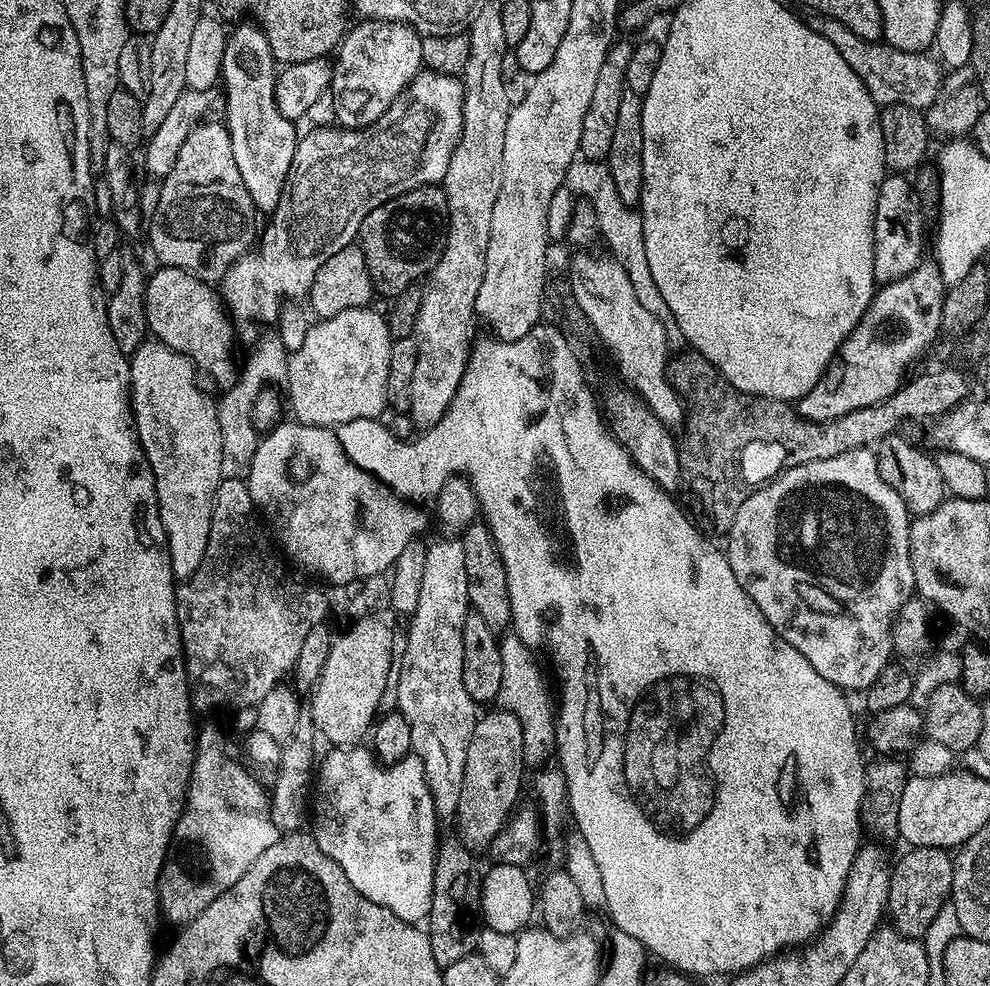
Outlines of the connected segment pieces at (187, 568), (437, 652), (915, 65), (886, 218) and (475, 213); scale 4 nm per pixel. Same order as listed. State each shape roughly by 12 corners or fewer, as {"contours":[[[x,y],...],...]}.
{"contours":[[[155,338],[130,356],[134,427],[171,574],[206,554],[218,404]],[[459,539],[429,543],[398,660],[440,814],[456,811],[478,705],[462,686]],[[824,18],[818,31],[877,105],[925,110],[940,94],[931,55],[864,40]],[[904,174],[876,193],[874,278],[922,264],[924,224]],[[499,7],[469,24],[448,230],[406,393],[420,430],[470,360],[512,109]]]}

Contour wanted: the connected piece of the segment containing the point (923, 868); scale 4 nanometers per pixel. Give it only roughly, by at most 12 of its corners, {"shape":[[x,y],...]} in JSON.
{"shape":[[919,846],[891,867],[887,911],[913,938],[951,893],[954,862]]}

